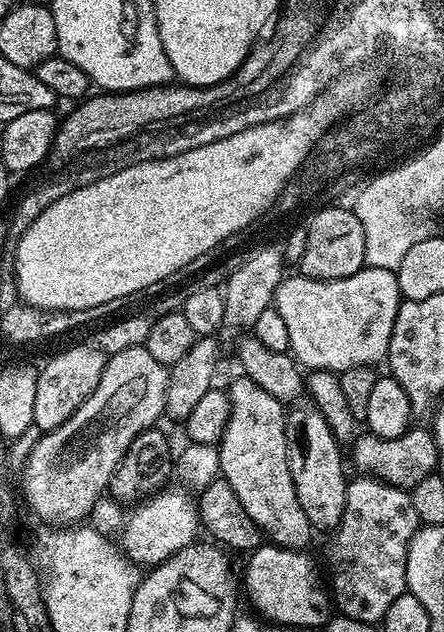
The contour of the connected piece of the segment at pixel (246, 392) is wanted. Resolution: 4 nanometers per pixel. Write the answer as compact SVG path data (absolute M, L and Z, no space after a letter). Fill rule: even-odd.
M238 377L228 387L230 416L216 446L220 453L221 478L232 485L232 493L240 497L244 513L256 521L263 536L275 547L305 548L312 536L308 517L300 509L296 485L292 485L292 469L288 469L286 444L287 408L272 393L264 393L256 381Z

